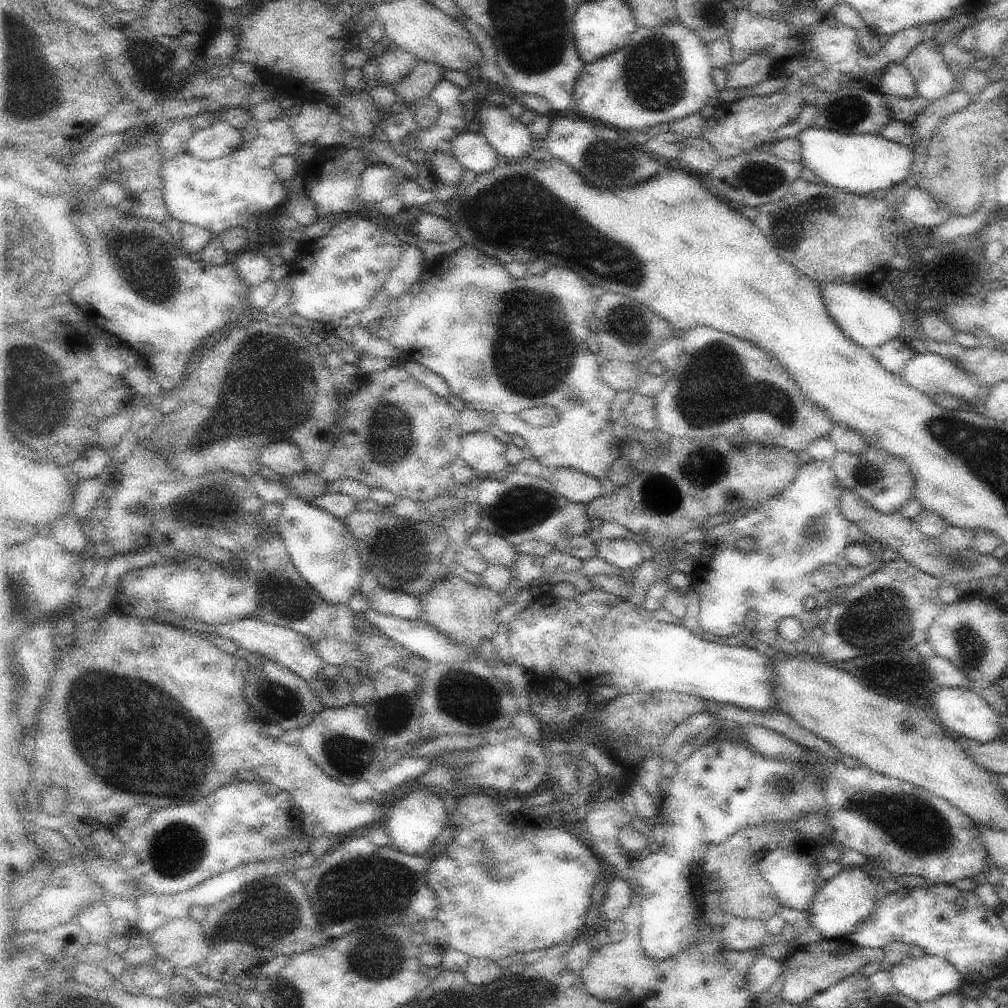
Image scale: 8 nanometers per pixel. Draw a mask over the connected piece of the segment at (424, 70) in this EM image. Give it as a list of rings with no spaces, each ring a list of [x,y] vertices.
[[[420,61],[419,65],[393,89],[398,101],[410,103],[428,97],[442,78],[443,69],[436,63]]]

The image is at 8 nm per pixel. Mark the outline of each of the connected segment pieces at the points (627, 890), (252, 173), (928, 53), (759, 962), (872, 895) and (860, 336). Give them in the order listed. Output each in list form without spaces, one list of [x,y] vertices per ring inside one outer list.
[[[629,877],[616,878],[609,882],[606,900],[602,902],[602,918],[600,923],[617,921],[623,917],[625,910],[629,907],[631,898],[634,896]]]
[[[282,117],[276,120],[262,123],[258,128],[257,137],[247,148],[239,148],[228,156],[207,161],[199,159],[188,152],[183,152],[174,156],[170,160],[163,162],[163,199],[170,216],[179,222],[192,223],[208,230],[212,236],[218,236],[226,229],[245,226],[248,218],[254,212],[273,211],[280,206],[281,202],[288,198],[289,189],[276,178],[272,170],[273,158],[284,154],[298,155],[301,152],[302,144],[297,139],[295,130],[289,126]]]
[[[934,39],[922,41],[914,47],[914,50],[903,62],[916,83],[917,94],[926,97],[930,103],[959,88],[960,76],[950,70],[950,66],[940,48],[941,46]]]
[[[760,954],[754,964],[747,970],[747,983],[753,997],[766,993],[780,978],[782,964],[773,958]]]
[[[847,866],[839,875],[827,881],[818,891],[815,901],[808,908],[809,922],[828,939],[848,936],[857,924],[866,921],[876,909],[876,886],[878,879],[859,866]]]
[[[826,281],[819,284],[828,312],[843,333],[860,346],[872,349],[902,336],[902,316],[898,306],[880,297],[877,291],[863,290],[857,283]]]

